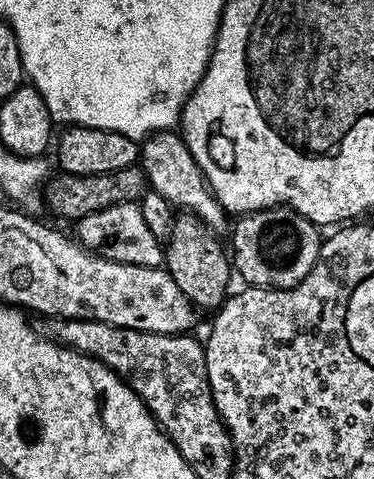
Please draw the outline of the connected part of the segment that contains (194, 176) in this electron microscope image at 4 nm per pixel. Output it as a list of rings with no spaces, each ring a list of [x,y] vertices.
[[[179,131],[154,132],[150,136],[145,136],[138,148],[138,163],[146,174],[151,191],[162,194],[162,198],[169,200],[173,206],[179,206],[185,212],[194,213],[213,232],[224,234],[229,231],[229,213],[225,212],[216,195],[212,193],[211,186],[206,182],[198,162],[194,162]]]

